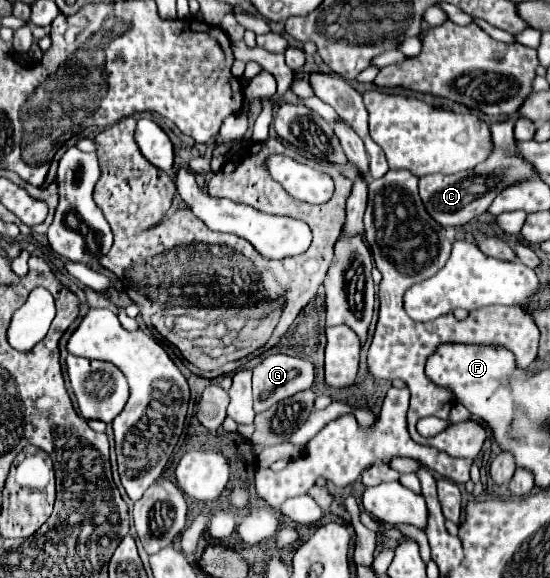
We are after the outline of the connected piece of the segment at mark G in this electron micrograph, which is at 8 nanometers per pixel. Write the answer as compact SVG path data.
M270 353L254 365L254 411L262 413L276 401L310 389L314 383L314 367L310 361L284 353Z

